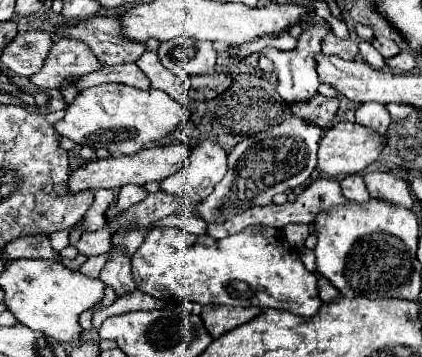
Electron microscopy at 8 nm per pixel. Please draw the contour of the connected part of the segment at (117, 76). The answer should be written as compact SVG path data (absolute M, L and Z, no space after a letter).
M124 63L124 65L116 65L116 67L102 67L94 73L80 77L76 83L68 85L62 91L62 99L66 103L72 103L84 89L104 85L104 83L126 83L126 85L132 85L132 87L138 87L138 89L150 87L148 77L138 69L136 63Z

